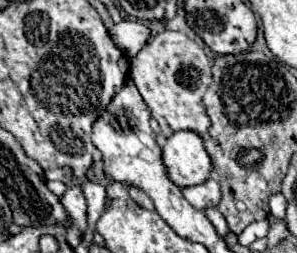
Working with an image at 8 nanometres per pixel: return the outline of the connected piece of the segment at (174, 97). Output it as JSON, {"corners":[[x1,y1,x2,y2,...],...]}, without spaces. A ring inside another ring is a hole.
{"corners":[[163,31,147,43,135,57,131,79,145,99,151,115,161,127,161,137,171,137,175,131,191,129,201,137,207,135,211,121,205,115,203,95,211,83,211,59,187,35,177,31]]}

